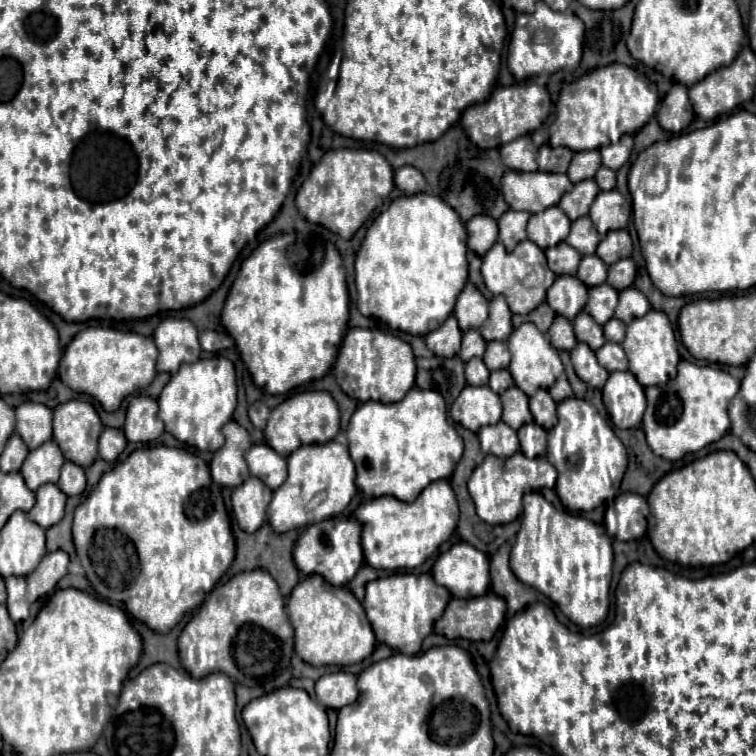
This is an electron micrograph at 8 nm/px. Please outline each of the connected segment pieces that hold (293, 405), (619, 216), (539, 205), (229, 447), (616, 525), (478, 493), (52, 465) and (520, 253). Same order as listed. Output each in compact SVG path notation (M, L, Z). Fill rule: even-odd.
M310 390L310 392L300 392L290 398L286 398L282 404L278 404L268 418L268 424L264 428L266 444L272 446L278 454L288 456L294 452L298 446L304 444L322 444L330 442L336 438L340 430L340 412L338 404L326 390Z
M618 190L598 192L594 204L590 206L590 218L602 236L610 230L626 228L630 214L632 206L624 200L624 196Z
M508 170L506 176L502 176L502 194L506 204L528 214L536 214L550 206L556 206L562 194L572 186L574 184L566 174Z
M230 420L222 428L222 434L226 438L226 444L214 454L210 462L210 472L216 484L234 488L250 478L244 454L252 446L252 440L250 434L234 420Z
M624 492L609 505L604 516L607 535L619 541L642 538L646 532L648 502L644 496L634 492Z
M516 452L508 458L486 456L468 480L468 490L476 504L476 512L488 524L514 522L522 512L522 494L528 490L540 490L540 486L544 486L544 482L540 476L538 460L526 458L522 456L522 452Z
M48 440L36 450L30 450L30 456L26 456L26 464L22 464L20 474L26 480L26 486L30 490L38 490L38 486L48 482L58 482L58 472L64 464L62 450L54 440Z
M524 240L520 242L514 252L506 252L506 248L502 248L502 242L496 242L490 252L482 258L482 276L484 276L484 282L486 282L486 288L492 292L492 294L502 294L506 296L508 300L508 306L514 314L526 314L526 312L532 312L538 304L544 302L546 298L546 290L550 288L550 284L554 282L554 272L550 272L546 268L546 258L544 258L544 252L530 240ZM532 264L540 264L544 266L544 272L546 272L546 280L540 284L540 286L526 286L526 278L528 274L532 272Z

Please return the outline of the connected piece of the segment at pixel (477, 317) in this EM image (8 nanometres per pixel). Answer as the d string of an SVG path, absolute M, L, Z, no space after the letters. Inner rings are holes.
M468 282L460 292L454 306L454 316L458 318L462 330L480 328L488 318L488 300L472 282Z

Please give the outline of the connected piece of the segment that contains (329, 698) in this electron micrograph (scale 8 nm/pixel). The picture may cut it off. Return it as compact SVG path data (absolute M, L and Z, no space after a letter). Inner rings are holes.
M332 672L324 674L316 682L316 698L326 708L342 708L346 704L354 704L358 698L356 676L350 672Z

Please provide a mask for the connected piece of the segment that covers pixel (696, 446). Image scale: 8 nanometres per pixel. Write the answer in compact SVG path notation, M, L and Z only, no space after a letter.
M682 360L678 364L676 388L646 388L648 408L644 412L642 428L646 432L646 440L652 452L666 460L678 460L688 452L696 452L706 444L720 440L730 428L728 404L736 396L738 388L740 382L732 378L728 372Z

